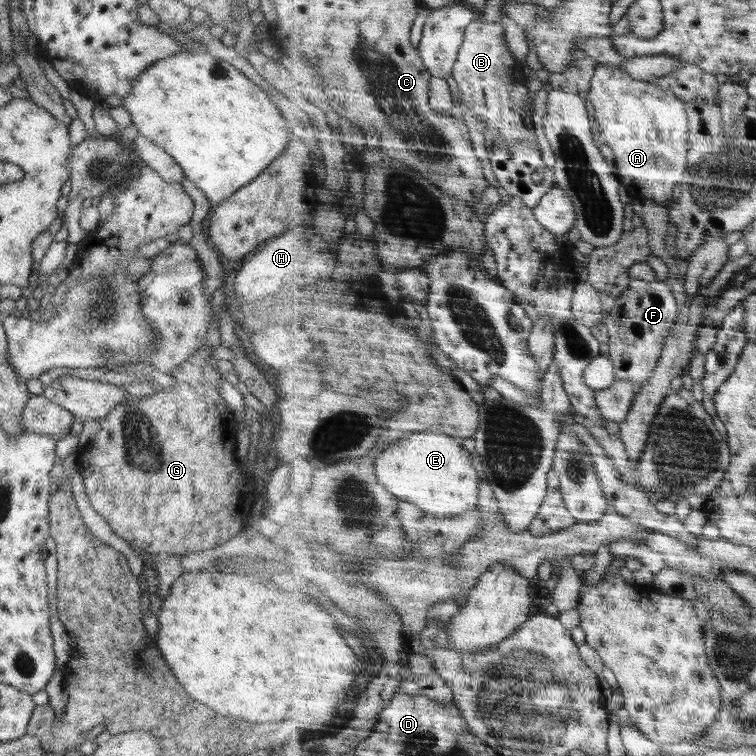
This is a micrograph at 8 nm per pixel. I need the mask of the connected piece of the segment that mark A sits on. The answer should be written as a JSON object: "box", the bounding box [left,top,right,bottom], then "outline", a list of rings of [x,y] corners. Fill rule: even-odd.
{"box":[588,63,692,206],"outline":[[[600,63],[600,67],[596,67],[595,76],[591,82],[591,91],[588,96],[596,110],[595,119],[592,120],[594,140],[597,141],[597,144],[599,143],[599,146],[602,144],[609,146],[614,153],[616,176],[618,176],[618,180],[620,180],[620,184],[622,184],[622,186],[620,186],[620,200],[622,200],[622,203],[633,204],[635,201],[640,200],[642,202],[649,201],[658,203],[659,205],[668,206],[668,204],[672,202],[672,198],[674,198],[674,190],[678,190],[676,186],[682,182],[682,179],[684,179],[684,172],[688,170],[688,154],[691,152],[691,136],[688,136],[688,132],[692,134],[691,121],[689,120],[689,108],[684,103],[684,100],[675,96],[675,93],[672,90],[666,91],[648,81],[635,80],[623,67],[603,65],[602,63]],[[630,180],[638,186],[638,188],[636,188],[636,192],[640,192],[640,188],[642,188],[640,196],[636,196],[636,192],[632,192],[632,188],[628,188],[628,186],[630,186]]]}

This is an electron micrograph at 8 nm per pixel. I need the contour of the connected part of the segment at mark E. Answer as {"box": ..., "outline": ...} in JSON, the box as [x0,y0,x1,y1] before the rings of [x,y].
{"box":[376,430,482,518],"outline":[[[436,430],[406,436],[400,442],[392,444],[392,448],[388,448],[388,452],[384,452],[384,456],[376,462],[378,462],[378,472],[380,472],[378,476],[380,476],[379,479],[383,486],[386,486],[396,496],[420,506],[422,510],[426,510],[436,518],[460,516],[460,514],[472,512],[480,504],[480,482],[482,479],[472,462],[472,453],[463,448],[460,440],[446,432]]]}

